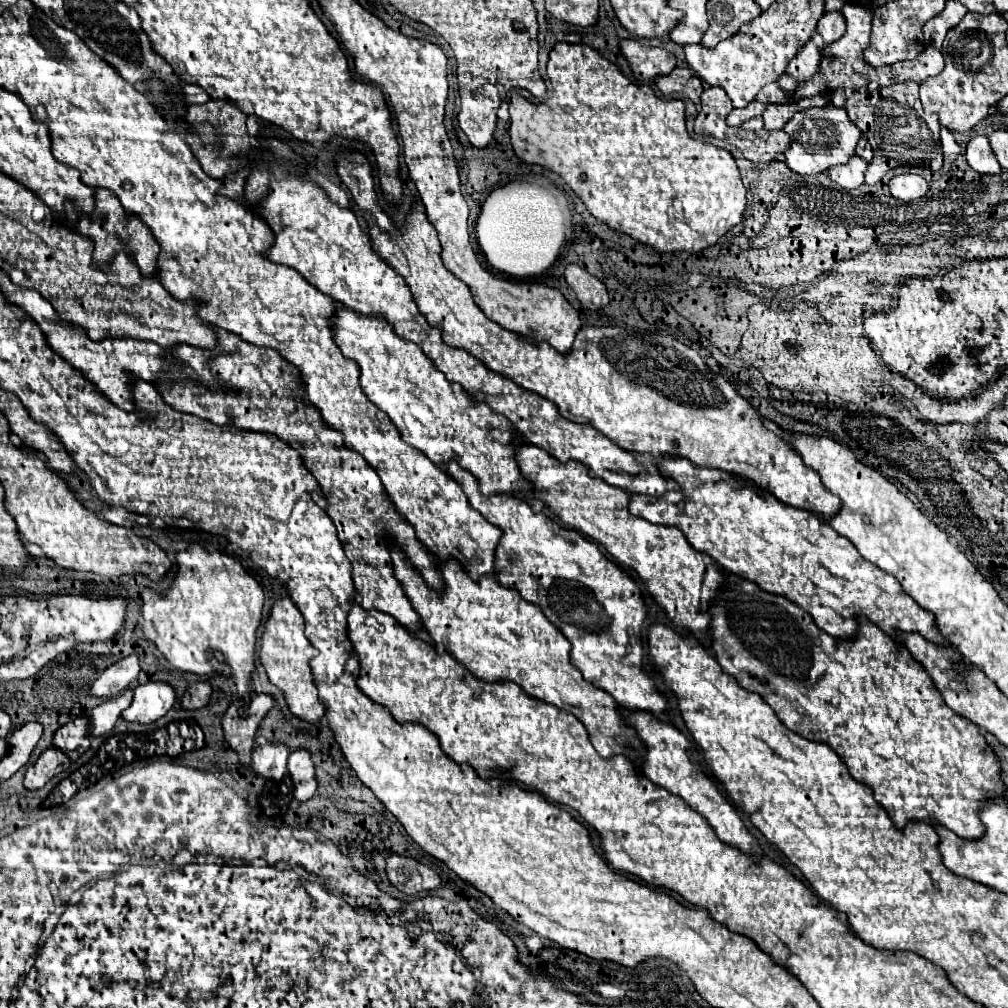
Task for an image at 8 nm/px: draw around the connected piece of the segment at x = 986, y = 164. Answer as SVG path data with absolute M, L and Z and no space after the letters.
M975 136L969 144L967 144L967 152L965 158L969 162L969 166L981 174L999 174L1001 166L995 160L995 154L989 146L987 136Z

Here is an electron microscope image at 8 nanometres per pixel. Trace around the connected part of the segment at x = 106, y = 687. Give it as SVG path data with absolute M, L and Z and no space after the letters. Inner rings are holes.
M131 654L111 664L91 686L93 696L117 696L121 694L139 674L139 656Z

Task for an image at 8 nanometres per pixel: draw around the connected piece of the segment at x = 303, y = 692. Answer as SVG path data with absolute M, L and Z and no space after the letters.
M279 596L271 606L271 612L263 626L259 660L265 666L269 680L285 694L289 710L311 724L319 724L319 720L325 714L325 706L317 698L317 688L313 684L309 660L313 658L315 648L303 634L303 626L305 626L305 618L299 612L299 608L293 604L293 600L289 596Z

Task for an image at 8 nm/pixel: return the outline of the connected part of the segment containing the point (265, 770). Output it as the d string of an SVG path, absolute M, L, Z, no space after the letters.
M267 742L253 750L253 770L265 778L281 780L287 772L289 746L283 742Z

